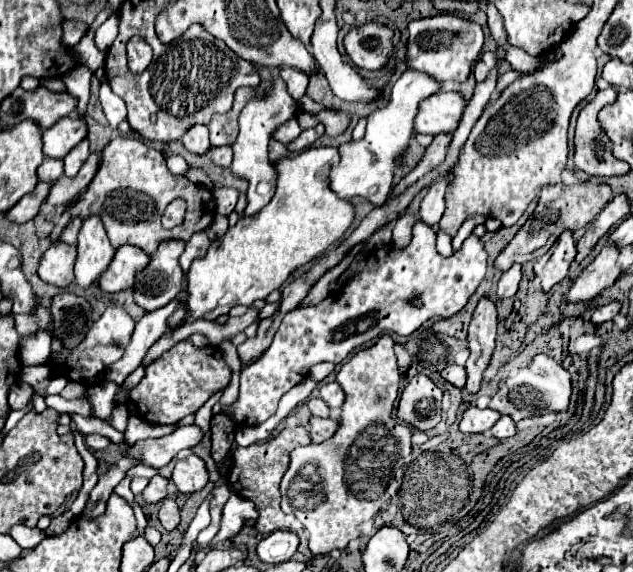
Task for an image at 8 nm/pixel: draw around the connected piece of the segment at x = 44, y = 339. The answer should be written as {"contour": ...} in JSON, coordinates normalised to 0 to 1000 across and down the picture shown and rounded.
{"contour":[[[62,577],[55,587],[39,594],[36,605],[36,636],[68,636],[77,629],[77,605],[81,605],[81,587],[71,577]]]}

